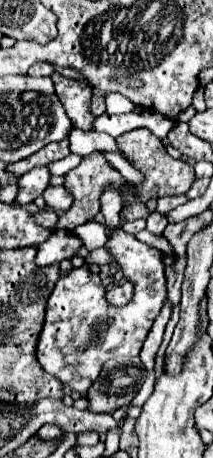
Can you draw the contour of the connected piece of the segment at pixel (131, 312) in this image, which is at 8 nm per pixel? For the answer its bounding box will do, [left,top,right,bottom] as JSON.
[38,186,166,396]

